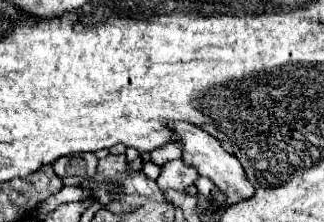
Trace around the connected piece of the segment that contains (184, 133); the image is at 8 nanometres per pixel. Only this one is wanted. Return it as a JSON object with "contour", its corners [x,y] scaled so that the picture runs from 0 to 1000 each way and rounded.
{"contour":[[[528,554],[528,572],[534,572],[540,599],[546,599],[540,635],[559,635],[559,644],[565,644],[565,725],[583,734],[583,743],[596,743],[596,752],[608,752],[614,788],[645,797],[645,806],[676,842],[676,860],[694,878],[694,923],[719,923],[719,914],[738,914],[738,905],[750,905],[750,896],[781,887],[787,842],[781,842],[781,824],[762,806],[756,761],[744,752],[738,716],[731,716],[725,698],[701,689],[701,680],[682,662],[682,644],[676,644],[657,608],[645,608],[645,599],[627,590],[620,572],[596,572],[596,563],[583,563],[583,554]]]}

